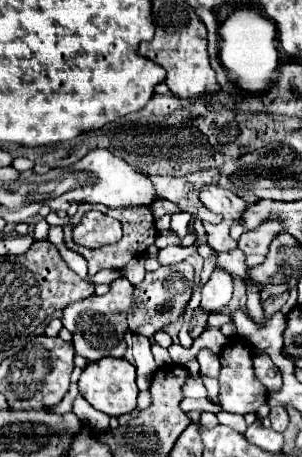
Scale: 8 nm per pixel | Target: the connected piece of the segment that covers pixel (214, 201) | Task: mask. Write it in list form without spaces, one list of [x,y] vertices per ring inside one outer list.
[[[217,184],[213,186],[203,186],[201,192],[199,192],[199,200],[211,210],[211,212],[217,212],[217,214],[223,214],[225,218],[231,218],[231,220],[239,220],[243,210],[245,210],[245,202],[233,194],[231,190],[227,188],[221,188]]]

